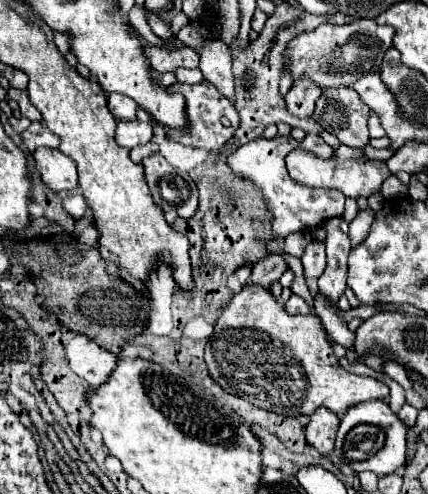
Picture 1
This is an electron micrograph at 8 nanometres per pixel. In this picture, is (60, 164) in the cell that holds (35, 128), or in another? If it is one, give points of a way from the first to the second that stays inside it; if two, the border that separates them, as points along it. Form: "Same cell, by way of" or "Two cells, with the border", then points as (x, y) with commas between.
Two cells, with the border (32, 154), (36, 149), (38, 149), (38, 147), (44, 146), (51, 148), (59, 148)

